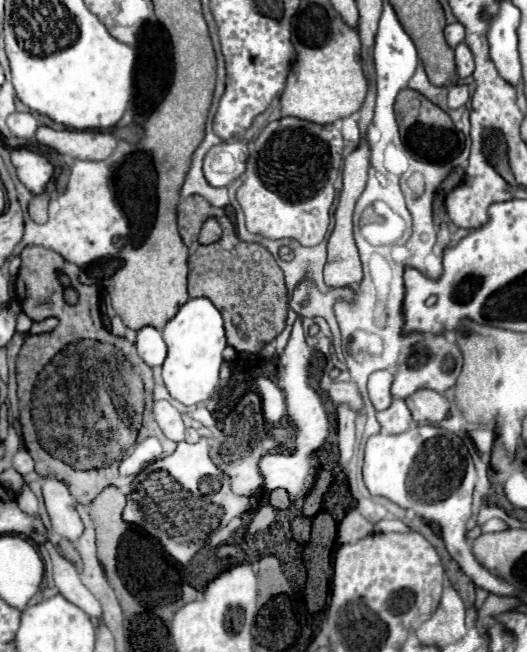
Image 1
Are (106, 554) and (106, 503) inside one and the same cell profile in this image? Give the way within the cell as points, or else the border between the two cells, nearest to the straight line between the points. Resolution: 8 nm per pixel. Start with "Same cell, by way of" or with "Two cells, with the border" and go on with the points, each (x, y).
Same cell, by way of (105, 529)

